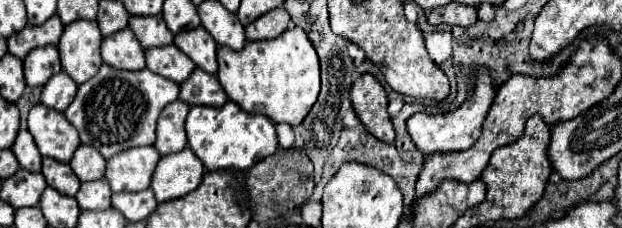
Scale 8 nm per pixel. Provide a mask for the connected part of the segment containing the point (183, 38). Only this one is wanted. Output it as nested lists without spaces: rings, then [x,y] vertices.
[[[196,27],[188,33],[178,33],[174,37],[174,45],[186,53],[200,69],[208,73],[216,73],[218,63],[216,63],[216,41],[204,27]]]

